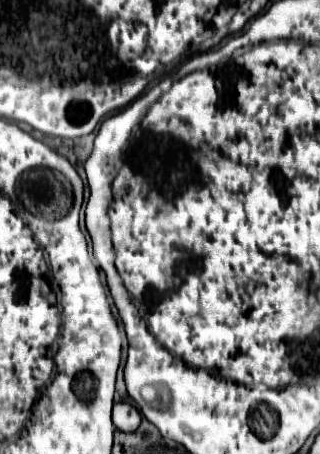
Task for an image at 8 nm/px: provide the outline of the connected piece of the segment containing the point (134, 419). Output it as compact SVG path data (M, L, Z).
M124 402L122 404L114 404L112 422L120 432L126 432L126 434L134 432L140 426L140 420L142 420L142 416L134 406L124 404Z

